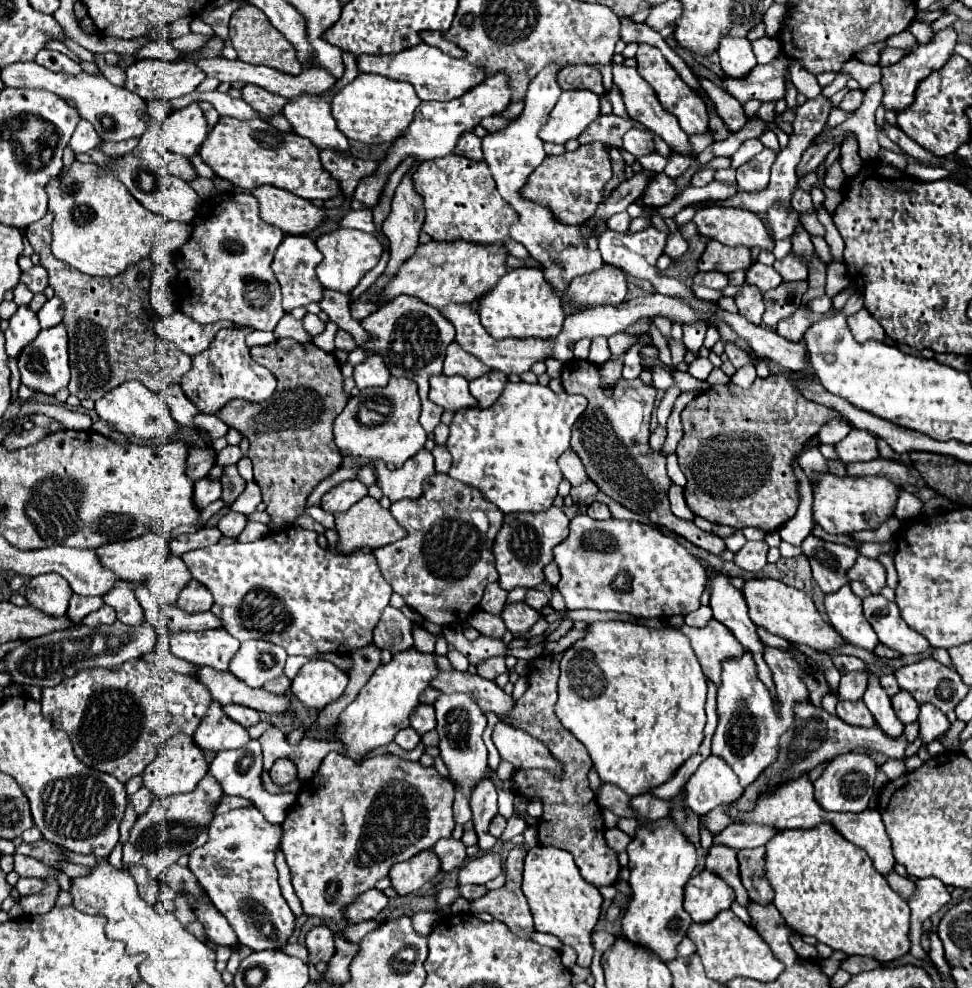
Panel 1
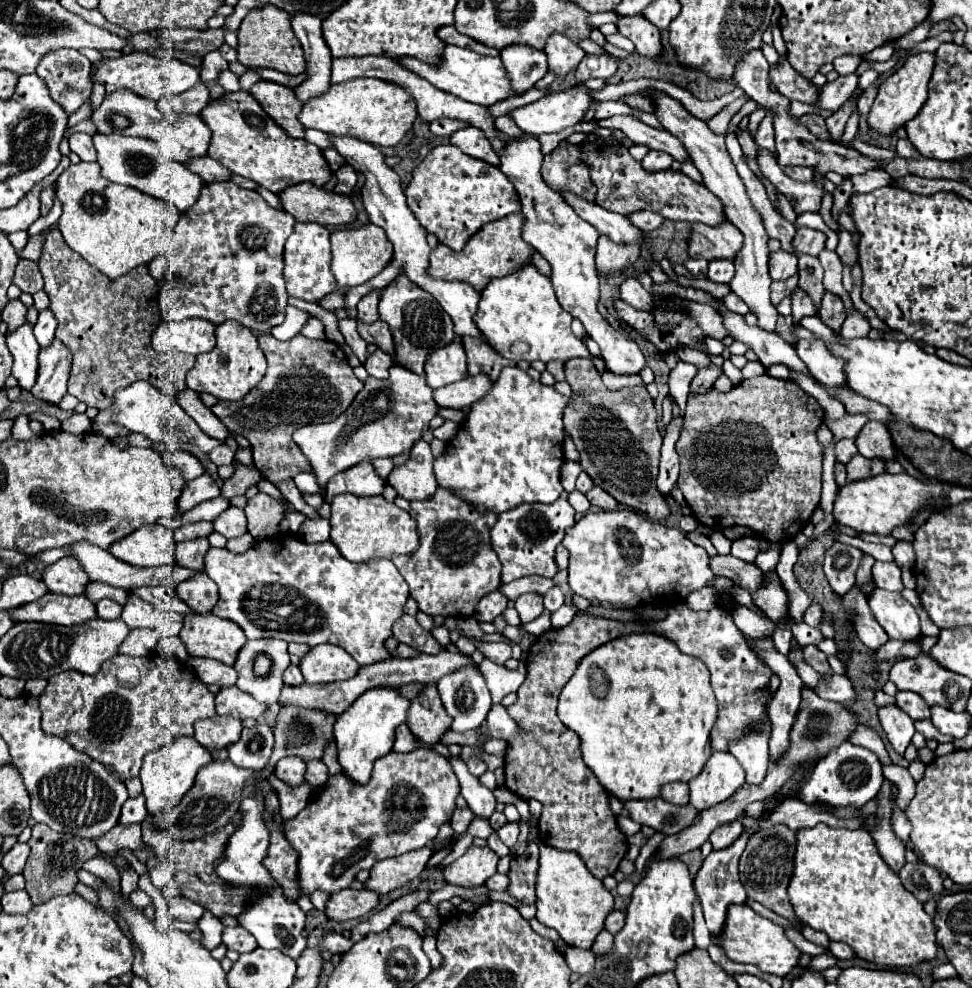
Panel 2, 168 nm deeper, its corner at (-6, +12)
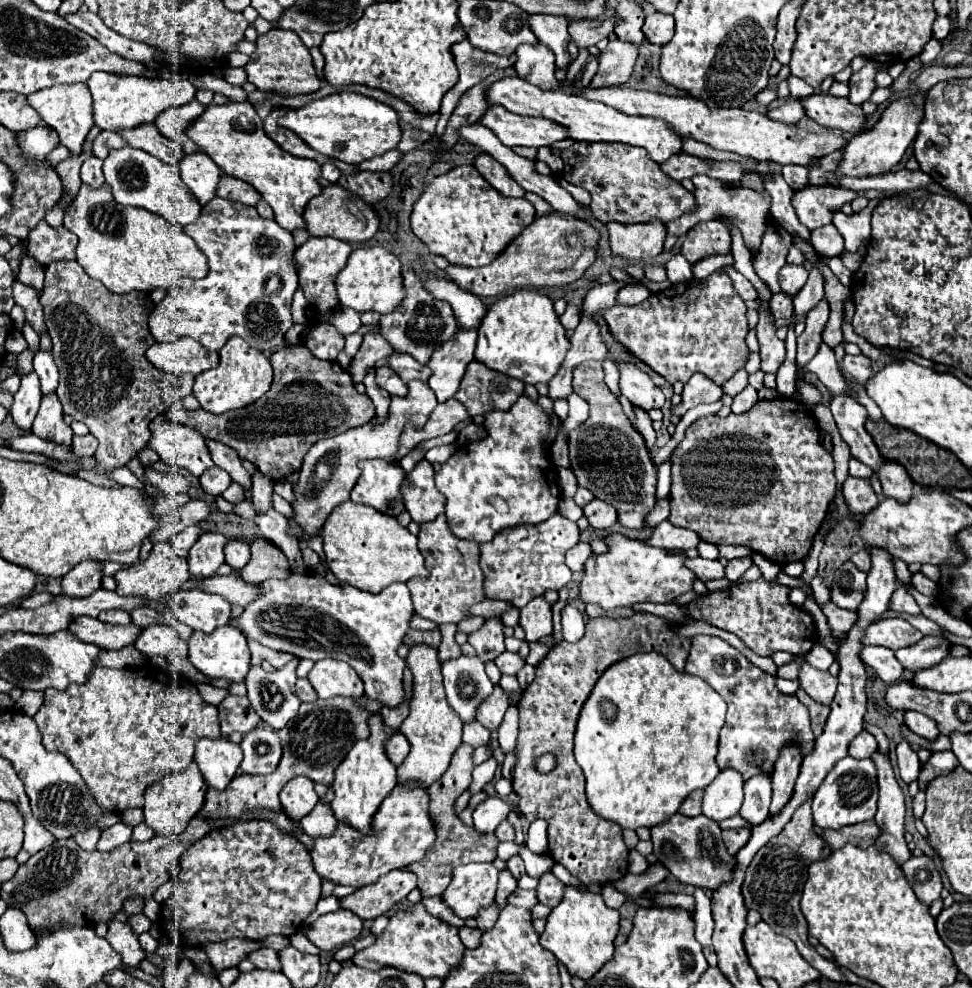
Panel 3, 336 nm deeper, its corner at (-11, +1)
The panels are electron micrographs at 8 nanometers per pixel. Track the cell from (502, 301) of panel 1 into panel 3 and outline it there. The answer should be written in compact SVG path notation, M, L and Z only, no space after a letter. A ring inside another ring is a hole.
M519 289L495 301L483 317L475 349L475 359L487 363L491 369L523 383L549 383L559 371L571 343L565 327L553 309L553 301L533 289Z

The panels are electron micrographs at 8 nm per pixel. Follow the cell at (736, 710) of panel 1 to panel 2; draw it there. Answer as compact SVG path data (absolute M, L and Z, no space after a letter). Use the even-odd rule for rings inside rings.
M770 722L762 724L758 730L750 730L738 742L730 744L730 754L740 762L746 772L746 784L760 784L768 768L768 738Z

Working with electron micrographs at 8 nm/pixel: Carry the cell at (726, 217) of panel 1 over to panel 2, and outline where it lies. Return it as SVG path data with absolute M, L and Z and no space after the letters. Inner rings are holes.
M586 140L582 142L582 162L590 166L590 174L596 186L596 204L616 212L616 214L634 214L634 210L652 210L662 214L668 220L686 220L702 224L722 224L724 206L722 202L702 184L696 184L686 174L676 170L648 172L638 160L634 160L624 146L608 146L604 140Z

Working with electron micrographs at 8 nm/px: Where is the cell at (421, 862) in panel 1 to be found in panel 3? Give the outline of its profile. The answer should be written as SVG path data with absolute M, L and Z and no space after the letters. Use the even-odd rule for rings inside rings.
M395 869L385 877L379 877L373 885L361 887L353 895L343 897L341 907L353 911L361 919L375 919L403 901L415 887L415 873L407 869Z

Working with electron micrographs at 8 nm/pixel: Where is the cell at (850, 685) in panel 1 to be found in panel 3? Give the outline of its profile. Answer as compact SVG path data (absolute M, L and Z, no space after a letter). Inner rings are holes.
M923 637L919 643L899 649L897 659L905 669L915 673L941 663L949 653L949 645L951 643L943 637Z

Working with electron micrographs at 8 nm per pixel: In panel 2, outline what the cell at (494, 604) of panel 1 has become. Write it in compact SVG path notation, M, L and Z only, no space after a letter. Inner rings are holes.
M496 590L496 592L488 594L486 598L482 598L478 602L476 612L474 612L474 618L478 622L492 622L496 616L500 616L506 610L506 604L508 604L508 600L502 598L502 594Z

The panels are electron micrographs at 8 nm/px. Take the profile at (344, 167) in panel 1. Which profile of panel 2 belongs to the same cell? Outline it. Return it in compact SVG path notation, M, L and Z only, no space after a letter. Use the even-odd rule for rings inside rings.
M326 148L326 150L324 150L324 158L328 160L328 166L330 166L332 172L336 172L336 170L346 162L334 148Z

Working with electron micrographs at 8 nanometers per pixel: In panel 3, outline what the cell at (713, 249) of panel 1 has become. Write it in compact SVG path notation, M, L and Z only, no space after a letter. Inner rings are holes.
M719 221L697 223L685 235L681 255L695 265L711 255L727 255L731 253L731 233Z

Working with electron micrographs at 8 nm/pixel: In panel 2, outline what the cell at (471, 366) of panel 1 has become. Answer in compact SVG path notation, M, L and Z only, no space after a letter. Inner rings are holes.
M462 338L468 356L468 376L476 376L488 370L488 378L494 382L504 366L516 366L514 362L496 354L482 338Z

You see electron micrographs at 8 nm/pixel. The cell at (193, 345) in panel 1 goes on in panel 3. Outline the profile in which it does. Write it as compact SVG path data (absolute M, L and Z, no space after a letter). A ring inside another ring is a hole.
M183 337L173 343L155 343L147 351L147 359L167 373L203 373L219 365L217 351L209 351L195 339Z

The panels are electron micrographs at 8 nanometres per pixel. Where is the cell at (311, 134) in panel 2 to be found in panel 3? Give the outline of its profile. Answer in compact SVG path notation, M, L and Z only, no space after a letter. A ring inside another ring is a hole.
M395 148L394 150L388 151L387 153L365 160L360 164L355 164L359 170L370 170L373 172L385 172L390 171L401 159L401 154Z

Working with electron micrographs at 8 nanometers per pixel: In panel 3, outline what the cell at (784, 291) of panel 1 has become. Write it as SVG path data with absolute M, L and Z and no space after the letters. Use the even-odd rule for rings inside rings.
M775 293L771 297L771 309L775 319L789 319L793 315L793 297L787 293Z

